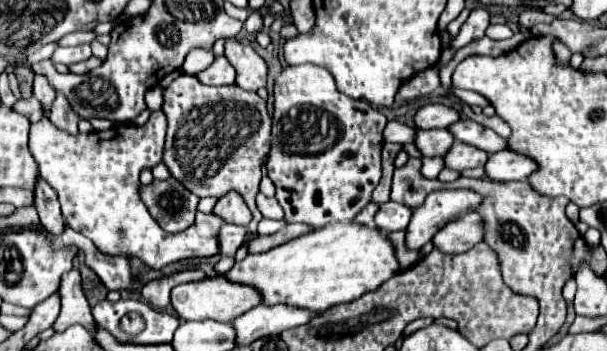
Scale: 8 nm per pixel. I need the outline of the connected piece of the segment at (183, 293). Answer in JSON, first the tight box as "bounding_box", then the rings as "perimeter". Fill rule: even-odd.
{"bounding_box":[172,276,262,322],"perimeter":[[[214,276],[214,278],[200,280],[200,282],[180,284],[172,290],[172,306],[182,320],[206,320],[206,318],[210,318],[216,322],[232,322],[232,318],[238,318],[240,314],[244,314],[260,304],[262,302],[260,302],[258,290],[252,290],[252,286],[230,282],[224,276]]]}

